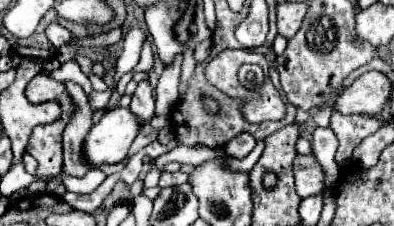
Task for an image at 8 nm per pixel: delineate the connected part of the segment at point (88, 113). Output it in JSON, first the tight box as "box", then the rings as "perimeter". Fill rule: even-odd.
{"box":[64,82,92,178],"perimeter":[[[66,82],[68,94],[78,106],[78,112],[72,116],[64,130],[64,174],[78,176],[82,178],[88,170],[90,164],[82,162],[82,140],[86,140],[86,132],[92,128],[92,108],[88,104],[88,96],[82,90],[82,86],[74,82]]]}

